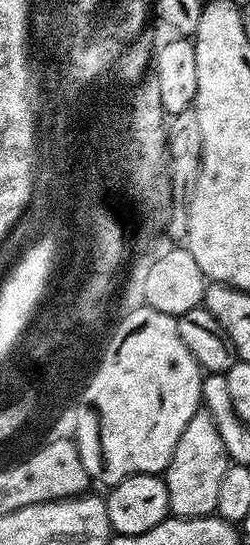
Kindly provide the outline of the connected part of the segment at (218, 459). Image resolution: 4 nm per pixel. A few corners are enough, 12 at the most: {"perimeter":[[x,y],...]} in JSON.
{"perimeter":[[198,411],[164,473],[170,512],[211,515],[228,457]]}

